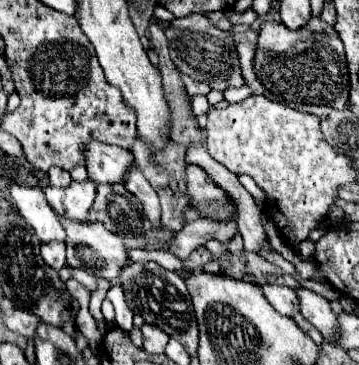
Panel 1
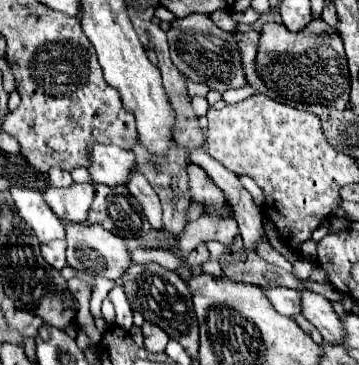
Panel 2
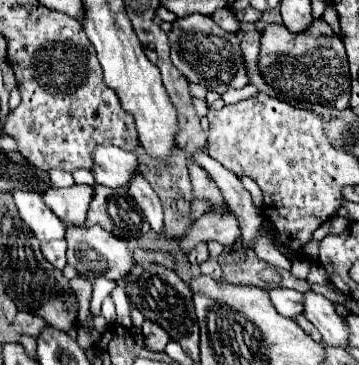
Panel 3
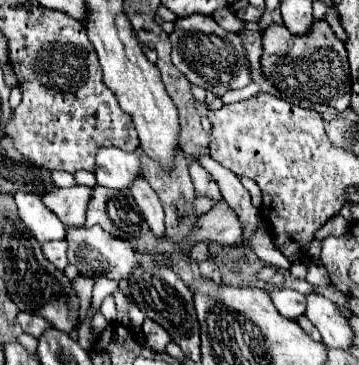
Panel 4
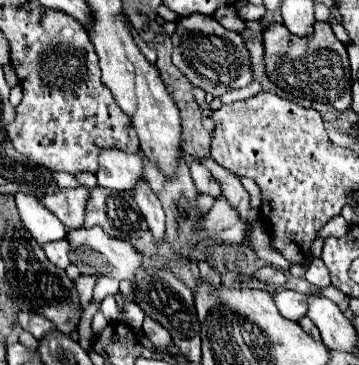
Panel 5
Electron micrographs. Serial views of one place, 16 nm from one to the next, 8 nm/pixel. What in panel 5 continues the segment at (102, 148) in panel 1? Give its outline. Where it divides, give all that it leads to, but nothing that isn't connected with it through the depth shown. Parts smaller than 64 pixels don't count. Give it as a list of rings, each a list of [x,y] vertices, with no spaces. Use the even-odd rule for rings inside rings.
[[[108,150],[100,154],[100,172],[96,174],[98,184],[118,192],[130,192],[138,182],[144,180],[144,164],[140,154],[128,156],[126,152]]]

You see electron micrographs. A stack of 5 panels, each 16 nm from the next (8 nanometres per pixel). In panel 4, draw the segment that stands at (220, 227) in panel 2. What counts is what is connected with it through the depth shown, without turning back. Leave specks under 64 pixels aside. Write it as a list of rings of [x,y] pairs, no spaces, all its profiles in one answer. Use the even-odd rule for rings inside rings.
[[[222,198],[212,210],[198,218],[194,226],[194,240],[214,240],[220,244],[238,244],[242,242],[242,224],[238,214]]]

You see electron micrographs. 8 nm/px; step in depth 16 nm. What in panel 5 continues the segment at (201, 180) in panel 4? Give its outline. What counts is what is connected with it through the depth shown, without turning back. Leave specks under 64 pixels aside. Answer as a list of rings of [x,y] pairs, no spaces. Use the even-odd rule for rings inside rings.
[[[192,160],[190,174],[192,174],[192,180],[194,180],[194,184],[196,184],[200,194],[212,194],[214,198],[218,198],[222,194],[218,180],[212,178],[210,170],[200,160]]]

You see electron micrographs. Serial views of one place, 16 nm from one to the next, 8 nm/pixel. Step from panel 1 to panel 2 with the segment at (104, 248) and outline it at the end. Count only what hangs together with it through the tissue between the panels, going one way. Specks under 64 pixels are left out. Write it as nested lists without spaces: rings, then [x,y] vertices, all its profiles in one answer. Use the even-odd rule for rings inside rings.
[[[64,222],[64,228],[66,228],[66,242],[68,242],[66,256],[72,268],[88,272],[92,276],[104,276],[108,280],[118,280],[132,266],[132,256],[130,256],[130,250],[124,238],[114,236],[112,232],[104,230],[100,224],[86,226],[86,224]]]

